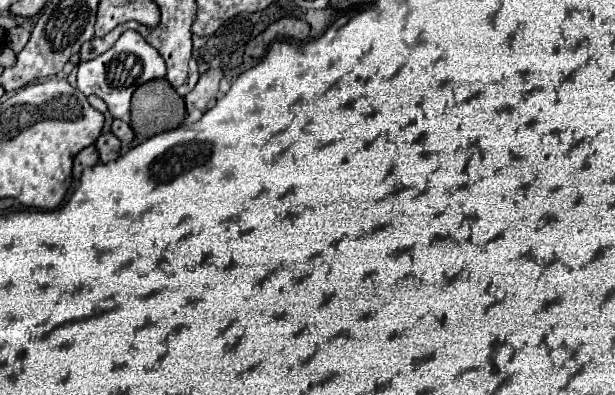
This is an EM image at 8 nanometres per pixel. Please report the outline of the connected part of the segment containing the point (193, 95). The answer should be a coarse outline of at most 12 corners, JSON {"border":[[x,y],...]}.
{"border":[[212,66],[186,94],[188,112],[206,112],[218,98],[222,68]]}

